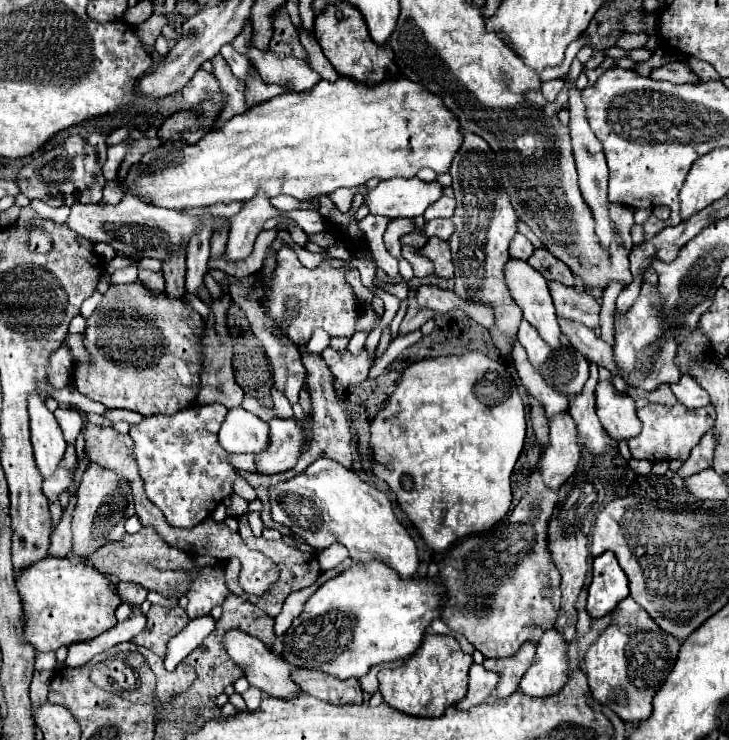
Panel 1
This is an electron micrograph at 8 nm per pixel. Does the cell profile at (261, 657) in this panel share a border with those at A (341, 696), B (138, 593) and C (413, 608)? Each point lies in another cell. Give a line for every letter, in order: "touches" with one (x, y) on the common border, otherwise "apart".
A: touches (294, 681)
B: apart
C: touches (284, 660)

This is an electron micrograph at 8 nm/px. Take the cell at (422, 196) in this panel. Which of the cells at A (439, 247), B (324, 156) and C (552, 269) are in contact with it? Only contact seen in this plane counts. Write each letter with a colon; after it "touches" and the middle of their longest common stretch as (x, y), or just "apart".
A: apart
B: touches (399, 176)
C: apart

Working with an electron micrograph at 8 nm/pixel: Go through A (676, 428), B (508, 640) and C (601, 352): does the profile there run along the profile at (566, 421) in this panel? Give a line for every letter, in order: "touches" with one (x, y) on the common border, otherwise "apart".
A: apart
B: touches (545, 483)
C: apart

